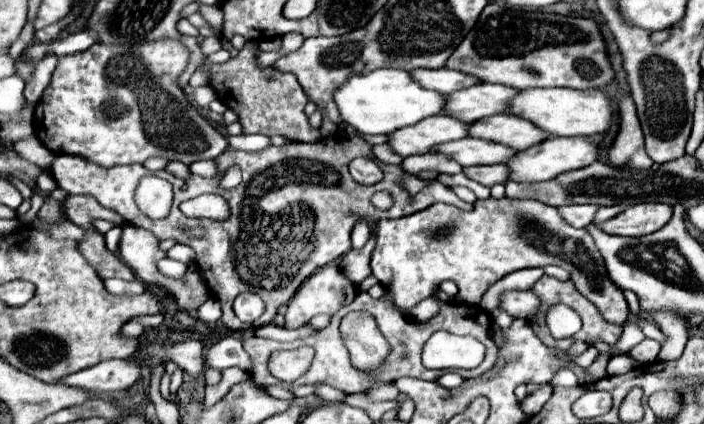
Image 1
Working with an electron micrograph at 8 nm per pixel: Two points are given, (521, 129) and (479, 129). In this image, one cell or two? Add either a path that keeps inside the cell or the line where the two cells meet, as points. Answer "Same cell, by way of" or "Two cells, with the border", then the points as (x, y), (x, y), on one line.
Same cell, by way of (500, 129)

